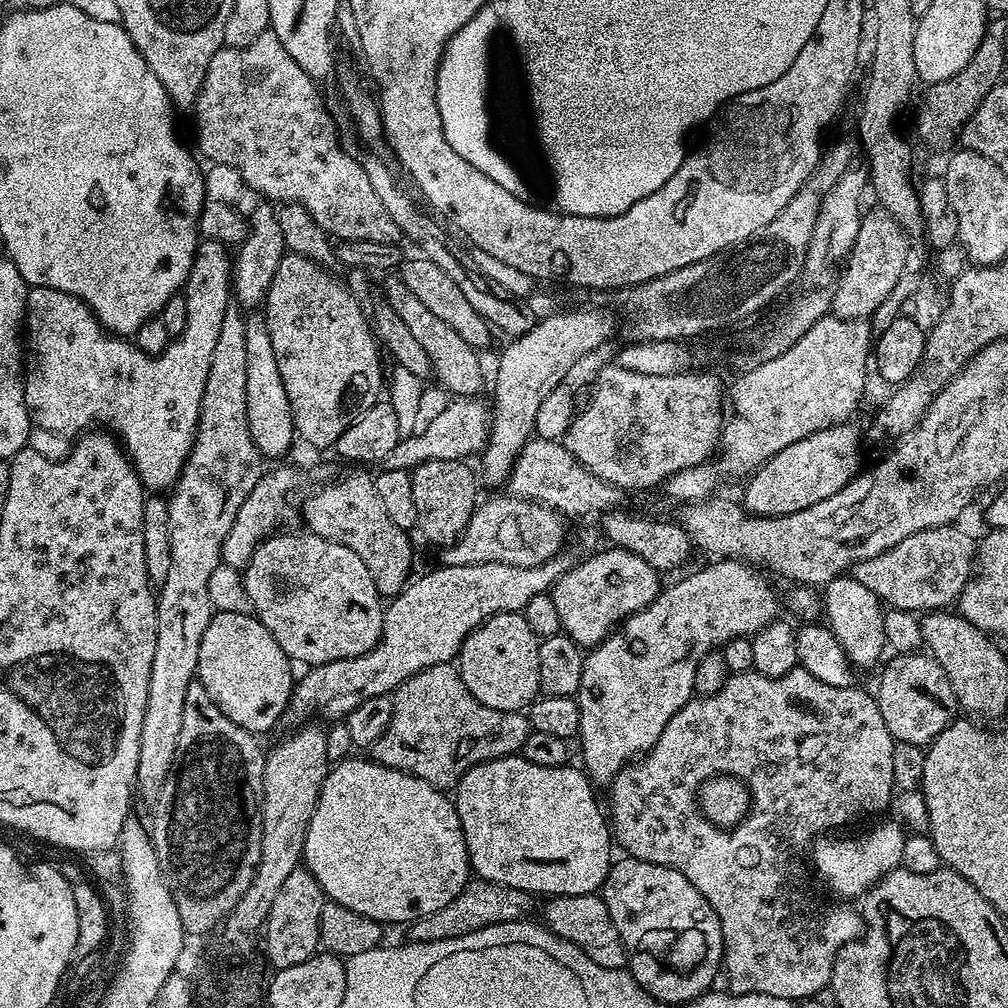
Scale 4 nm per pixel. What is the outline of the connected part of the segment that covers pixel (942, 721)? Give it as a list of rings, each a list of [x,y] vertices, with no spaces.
[[[917,650],[907,654],[896,654],[884,668],[880,685],[874,688],[878,710],[882,710],[882,722],[890,730],[893,741],[901,744],[927,746],[935,740],[946,726],[957,719],[958,705],[954,686],[942,666],[931,654]]]

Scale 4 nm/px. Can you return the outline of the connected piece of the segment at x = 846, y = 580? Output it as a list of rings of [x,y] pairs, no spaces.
[[[845,574],[834,578],[822,588],[822,614],[826,619],[826,627],[832,632],[833,638],[846,650],[846,654],[857,669],[872,668],[876,659],[886,652],[884,639],[884,614],[882,601],[875,596],[862,582],[858,582]]]

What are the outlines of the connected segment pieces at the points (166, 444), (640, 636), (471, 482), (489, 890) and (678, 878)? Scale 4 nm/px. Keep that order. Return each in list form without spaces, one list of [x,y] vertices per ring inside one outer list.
[[[204,240],[197,243],[196,256],[192,259],[192,273],[188,276],[185,298],[185,326],[180,336],[169,339],[166,350],[157,356],[147,356],[142,350],[138,350],[131,339],[121,338],[115,334],[109,334],[100,327],[100,320],[88,308],[83,300],[76,296],[66,294],[62,290],[53,288],[28,289],[28,306],[26,309],[26,367],[24,369],[24,397],[28,407],[28,417],[33,425],[44,432],[53,432],[56,436],[79,437],[89,431],[93,426],[107,426],[118,437],[127,457],[136,468],[136,473],[141,484],[148,490],[168,490],[176,483],[176,477],[180,474],[180,468],[184,465],[184,459],[192,448],[192,440],[196,437],[196,423],[200,417],[200,403],[202,402],[202,390],[206,390],[206,378],[210,374],[210,357],[214,354],[214,345],[218,342],[218,334],[222,331],[222,318],[226,318],[226,310],[233,303],[234,291],[232,281],[234,277],[234,256],[229,245],[217,240]]]
[[[727,558],[708,563],[712,564],[690,573],[673,588],[665,587],[650,606],[629,616],[622,626],[585,655],[582,682],[575,698],[582,710],[578,737],[580,752],[584,755],[582,768],[593,785],[611,785],[623,768],[656,745],[670,720],[693,699],[696,671],[708,652],[739,636],[755,636],[781,615],[781,597],[780,600],[776,597],[771,582],[759,567]]]
[[[431,460],[411,469],[414,506],[418,510],[416,528],[432,544],[440,544],[439,546],[453,544],[464,533],[474,514],[478,503],[476,497],[478,476],[474,468],[472,473],[470,465],[471,463],[462,460]]]
[[[472,878],[458,894],[458,898],[446,902],[446,906],[442,906],[442,910],[434,910],[434,914],[426,914],[422,918],[413,920],[410,925],[411,939],[415,942],[442,942],[446,938],[458,938],[462,934],[482,930],[486,926],[523,920],[529,915],[532,900],[534,900],[533,893],[526,890]]]
[[[631,858],[617,859],[608,871],[602,885],[602,895],[614,926],[618,926],[620,941],[624,943],[626,968],[632,976],[661,1005],[680,1004],[687,1006],[691,1000],[703,996],[713,987],[716,975],[721,975],[724,959],[724,939],[718,914],[690,886],[690,882],[678,870],[658,866],[654,862],[642,862]]]

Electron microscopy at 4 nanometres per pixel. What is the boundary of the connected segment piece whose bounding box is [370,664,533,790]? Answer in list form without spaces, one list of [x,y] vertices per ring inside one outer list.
[[[452,664],[430,666],[418,674],[414,674],[402,686],[392,693],[392,713],[390,726],[386,726],[386,734],[378,738],[370,749],[371,759],[377,764],[402,770],[411,776],[430,782],[430,786],[441,790],[455,789],[456,783],[463,778],[466,770],[478,766],[482,762],[497,760],[503,756],[514,756],[533,732],[532,725],[523,711],[507,712],[494,710],[490,706],[482,706],[470,690],[466,690],[466,682],[462,682],[459,667]]]

